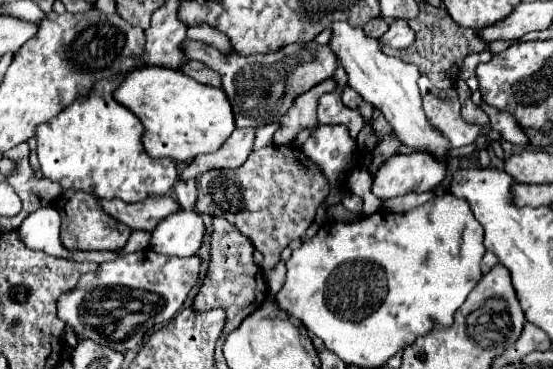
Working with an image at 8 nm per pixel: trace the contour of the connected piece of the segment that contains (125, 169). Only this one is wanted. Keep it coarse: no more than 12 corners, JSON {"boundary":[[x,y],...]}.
{"boundary":[[123,75],[37,127],[63,191],[137,203],[179,179],[113,99]]}

